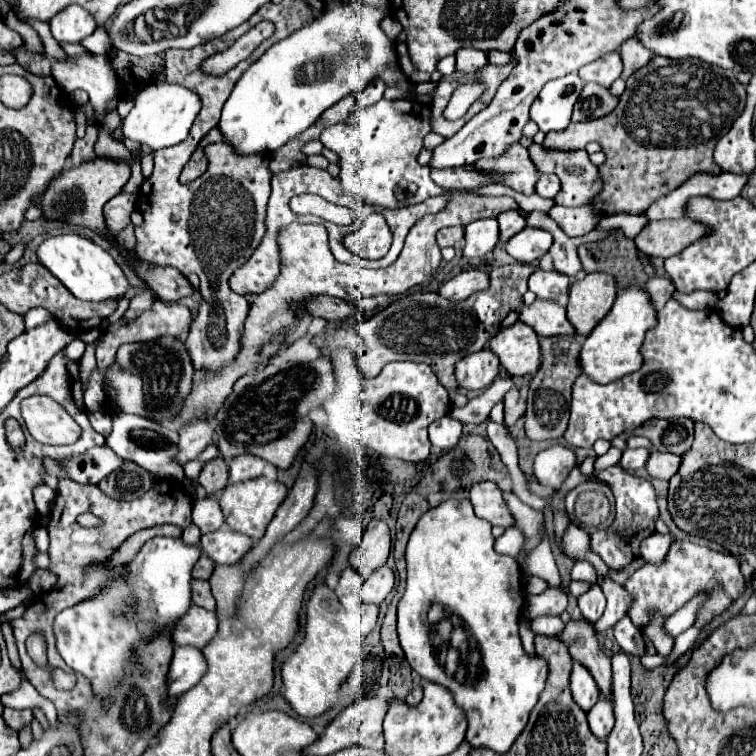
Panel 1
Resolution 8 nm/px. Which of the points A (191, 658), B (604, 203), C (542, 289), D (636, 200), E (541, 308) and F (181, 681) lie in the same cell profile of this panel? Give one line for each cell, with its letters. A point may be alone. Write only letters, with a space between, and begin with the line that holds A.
A F
B D
C
E

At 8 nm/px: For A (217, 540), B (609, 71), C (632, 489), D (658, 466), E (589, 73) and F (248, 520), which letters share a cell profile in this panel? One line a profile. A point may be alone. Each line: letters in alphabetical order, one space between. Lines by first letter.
A
B E
C
D
F

